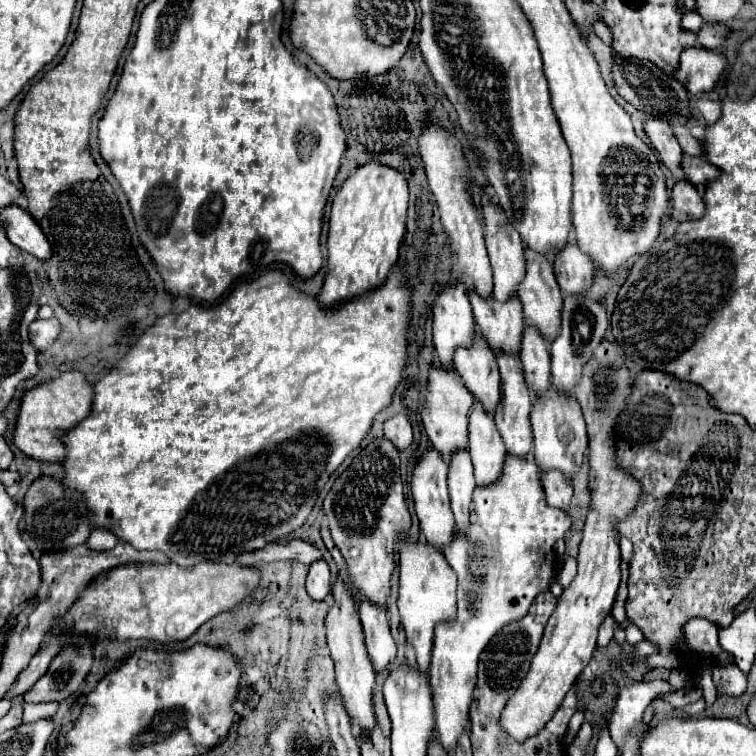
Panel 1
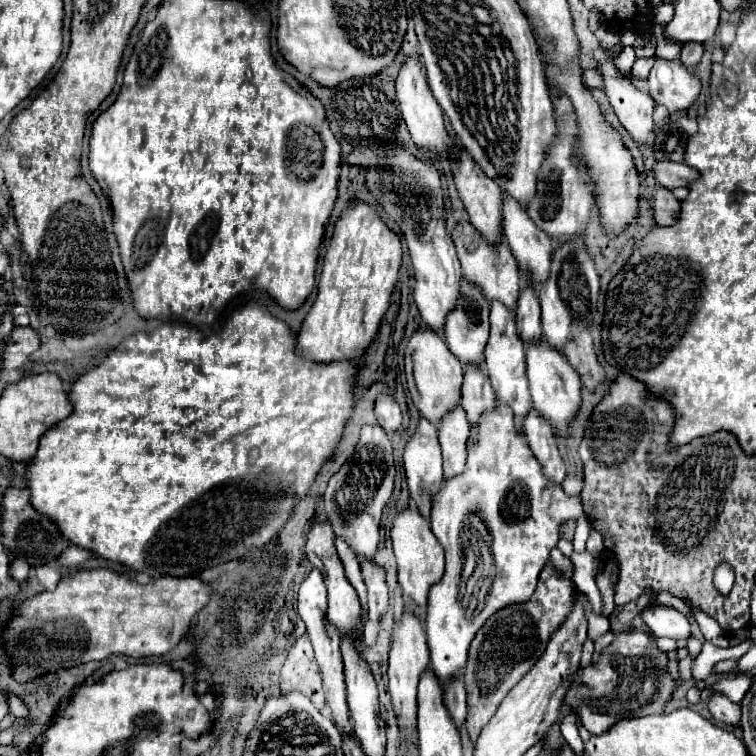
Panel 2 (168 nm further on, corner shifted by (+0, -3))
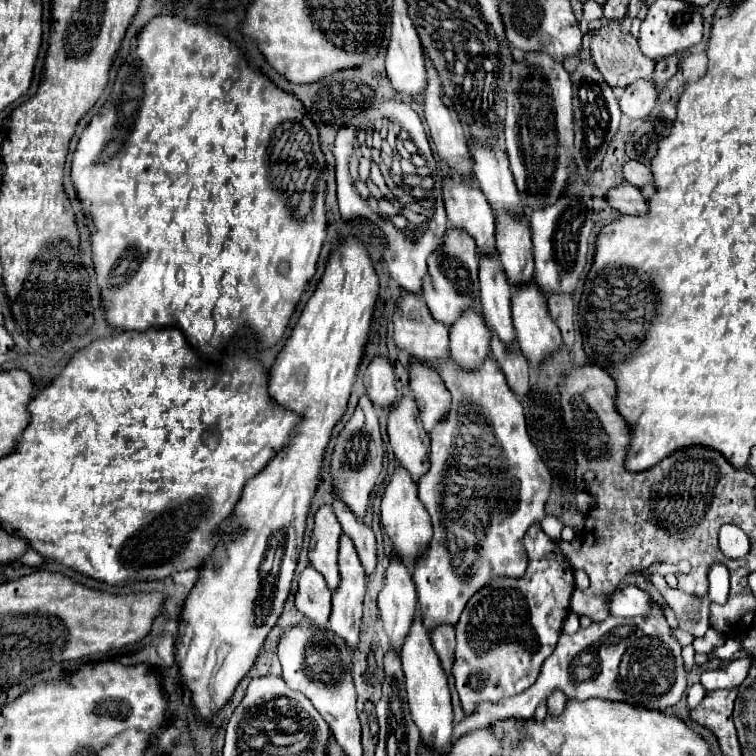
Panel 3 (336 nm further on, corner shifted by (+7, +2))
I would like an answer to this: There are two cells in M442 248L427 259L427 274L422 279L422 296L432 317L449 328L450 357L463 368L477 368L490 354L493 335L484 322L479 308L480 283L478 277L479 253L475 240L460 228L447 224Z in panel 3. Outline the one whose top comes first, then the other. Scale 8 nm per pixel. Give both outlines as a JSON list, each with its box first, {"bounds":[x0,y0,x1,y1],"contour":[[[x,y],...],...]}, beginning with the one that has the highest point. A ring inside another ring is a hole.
[{"bounds":[422,224,481,328],"contour":[[[447,224],[447,226],[448,229],[443,235],[442,248],[435,250],[427,259],[427,274],[422,279],[422,296],[432,317],[450,328],[451,324],[454,324],[459,316],[462,316],[462,312],[469,311],[470,308],[480,304],[478,265],[481,254],[476,248],[475,240],[472,240],[467,232],[461,231],[460,228],[454,228],[451,224]]]},{"bounds":[449,307,492,368],"contour":[[[472,307],[462,312],[462,316],[449,328],[449,355],[463,368],[477,368],[490,354],[492,335],[484,322],[481,308]]]}]

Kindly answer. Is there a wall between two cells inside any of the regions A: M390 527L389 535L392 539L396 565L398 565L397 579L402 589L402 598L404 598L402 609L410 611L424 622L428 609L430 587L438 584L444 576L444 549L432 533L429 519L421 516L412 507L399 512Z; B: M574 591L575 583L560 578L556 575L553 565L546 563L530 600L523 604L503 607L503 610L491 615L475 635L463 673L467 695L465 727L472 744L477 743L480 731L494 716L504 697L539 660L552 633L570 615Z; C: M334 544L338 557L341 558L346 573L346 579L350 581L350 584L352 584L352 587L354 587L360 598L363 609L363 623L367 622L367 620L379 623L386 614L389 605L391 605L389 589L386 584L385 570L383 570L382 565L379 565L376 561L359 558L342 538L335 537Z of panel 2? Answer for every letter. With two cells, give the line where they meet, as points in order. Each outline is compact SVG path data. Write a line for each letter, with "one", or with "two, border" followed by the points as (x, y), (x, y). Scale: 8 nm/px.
A: one
B: one
C: two, border (360, 558), (358, 560), (366, 591), (367, 619)

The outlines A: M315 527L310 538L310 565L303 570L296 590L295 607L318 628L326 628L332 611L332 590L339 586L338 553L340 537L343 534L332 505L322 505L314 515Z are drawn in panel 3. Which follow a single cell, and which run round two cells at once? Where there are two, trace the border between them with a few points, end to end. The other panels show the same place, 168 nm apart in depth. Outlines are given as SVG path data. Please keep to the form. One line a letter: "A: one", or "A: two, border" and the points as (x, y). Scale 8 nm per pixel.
A: two, border (310, 563), (322, 575), (331, 590)

